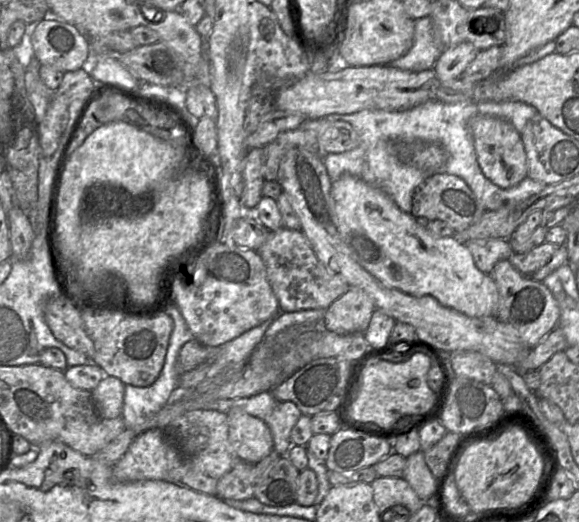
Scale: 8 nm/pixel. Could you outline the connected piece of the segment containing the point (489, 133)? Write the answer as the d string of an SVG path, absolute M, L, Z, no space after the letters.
M477 115L469 121L477 162L483 174L493 184L508 189L528 177L527 156L521 134L508 121L501 118Z

